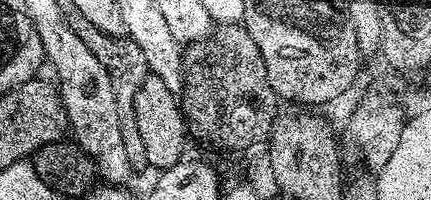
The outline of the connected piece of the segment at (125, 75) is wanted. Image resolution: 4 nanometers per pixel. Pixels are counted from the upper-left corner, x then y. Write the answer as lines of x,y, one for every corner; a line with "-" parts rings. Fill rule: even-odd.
79,16
72,18
71,24
75,35
87,43
87,48
91,50
91,55
103,63
107,75
111,79
111,91
115,91
115,103
119,107
119,127
123,131
123,147
127,150
127,159
133,165
134,170
141,171
147,166
147,151
143,151
143,139
139,135
139,127
135,127
135,91
145,82
146,77
150,76
149,64
139,51
139,43
135,43
128,35
112,37
92,23
87,23
87,19

